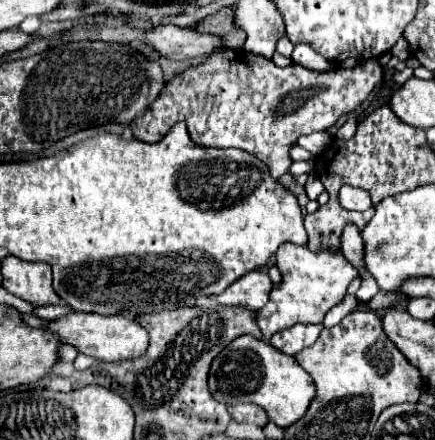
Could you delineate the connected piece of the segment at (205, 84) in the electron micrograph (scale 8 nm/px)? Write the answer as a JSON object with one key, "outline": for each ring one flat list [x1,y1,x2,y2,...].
{"outline":[[222,49,210,55,204,63,194,65,186,69,184,73,176,75,172,81,168,81,168,85,162,89,162,95,150,105,150,109,142,117,138,117,130,125,130,131,140,141,158,143,172,129,172,125,176,125,178,121,184,121,196,145,240,147,240,149,252,151,260,161,264,161,270,167,272,177,280,179,284,173,288,173,292,165,290,147,296,143,300,135,330,129,342,115,352,113,378,83,384,83,390,91,397,91,400,88,400,85,394,82,384,82,382,67,376,59,368,59,364,61,364,65,356,65,348,69,340,67,340,69,332,69,326,73,318,73,296,63,288,67,276,67,270,59,256,57,242,49,226,49,226,51]]}

